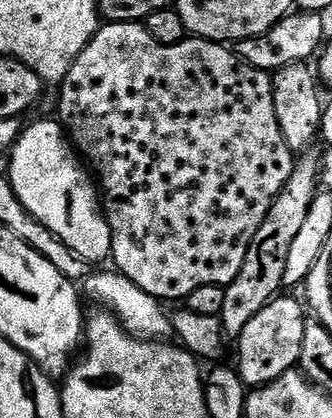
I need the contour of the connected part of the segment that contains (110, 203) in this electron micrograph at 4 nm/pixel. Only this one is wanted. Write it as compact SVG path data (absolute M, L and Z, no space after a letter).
M113 21L101 24L93 35L92 42L84 48L82 55L78 55L78 59L74 59L70 71L58 85L58 120L79 156L90 166L102 194L102 208L112 232L111 264L116 264L113 266L123 277L130 279L130 283L142 287L146 295L155 297L161 303L183 302L194 291L198 291L198 287L228 286L238 275L238 271L242 271L242 263L246 263L246 251L250 251L250 243L254 243L258 227L262 227L270 207L274 207L278 195L286 187L292 174L294 151L286 143L282 127L278 127L278 115L274 115L271 76L265 70L255 69L253 65L243 61L239 52L232 50L231 53L228 49L231 48L227 44L203 39L185 39L176 45L163 45L150 39L143 24Z

